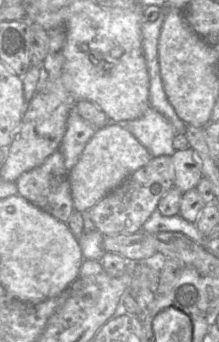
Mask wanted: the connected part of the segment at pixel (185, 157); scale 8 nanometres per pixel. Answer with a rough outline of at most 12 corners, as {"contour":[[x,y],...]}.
{"contour":[[189,147],[172,157],[174,187],[195,189],[203,177],[200,161]]}

